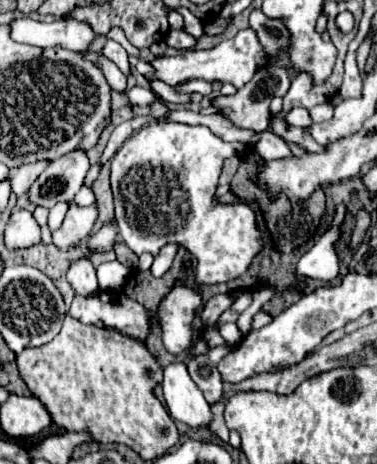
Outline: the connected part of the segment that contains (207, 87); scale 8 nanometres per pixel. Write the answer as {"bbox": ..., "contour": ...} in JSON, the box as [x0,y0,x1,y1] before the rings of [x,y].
{"bbox":[173,80,213,96],"contour":[[[189,80],[189,82],[181,82],[177,86],[173,86],[173,90],[185,94],[185,92],[199,92],[203,96],[209,96],[213,90],[211,90],[211,84],[205,82],[205,80]]]}

